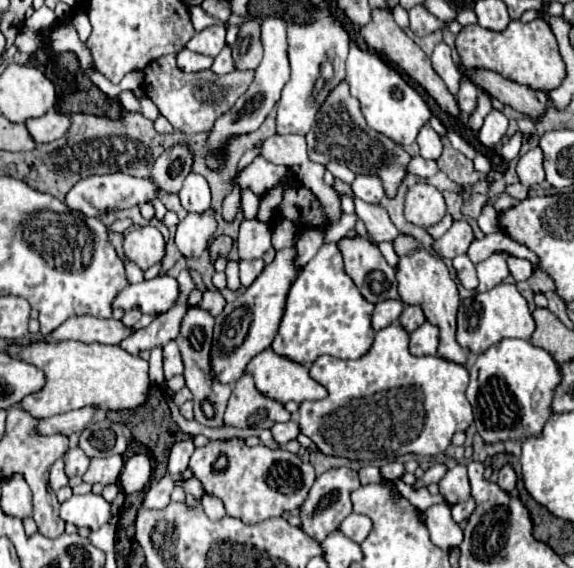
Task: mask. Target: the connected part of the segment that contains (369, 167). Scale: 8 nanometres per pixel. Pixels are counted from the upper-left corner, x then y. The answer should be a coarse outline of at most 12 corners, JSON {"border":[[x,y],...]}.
{"border":[[341,80],[307,132],[309,160],[379,176],[395,198],[411,154],[367,126]]}

